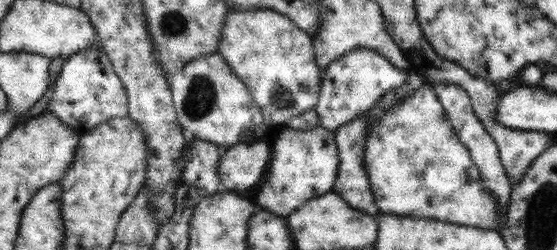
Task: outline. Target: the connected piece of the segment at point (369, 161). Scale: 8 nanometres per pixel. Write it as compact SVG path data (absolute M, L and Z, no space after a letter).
M426 84L385 108L379 116L371 118L365 142L364 164L376 206L383 213L426 217L493 231L499 230L499 226L505 220L499 204L486 188L483 176L479 174L478 167L471 159L469 150L460 142L445 117L443 104Z

